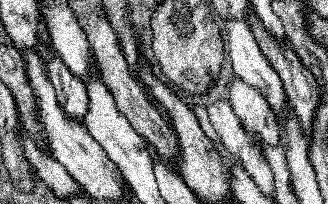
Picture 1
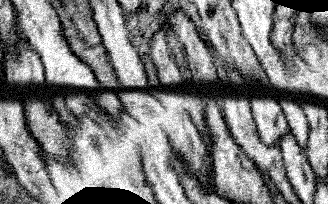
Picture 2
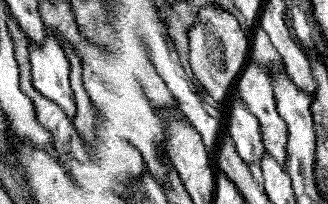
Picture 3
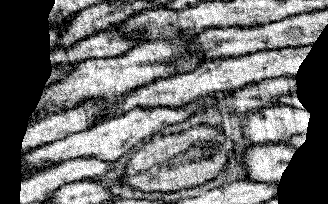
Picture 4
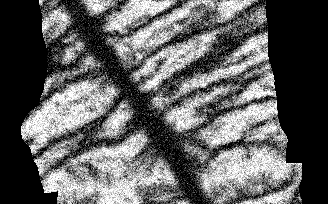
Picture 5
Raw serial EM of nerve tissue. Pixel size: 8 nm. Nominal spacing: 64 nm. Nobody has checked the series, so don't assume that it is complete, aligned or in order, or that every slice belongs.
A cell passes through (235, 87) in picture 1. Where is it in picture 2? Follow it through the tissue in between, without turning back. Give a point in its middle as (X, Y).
(270, 121)

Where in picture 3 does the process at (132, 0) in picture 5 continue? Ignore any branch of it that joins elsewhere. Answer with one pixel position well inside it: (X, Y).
(51, 66)

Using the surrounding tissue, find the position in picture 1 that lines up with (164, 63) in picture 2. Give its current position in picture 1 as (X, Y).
(172, 50)

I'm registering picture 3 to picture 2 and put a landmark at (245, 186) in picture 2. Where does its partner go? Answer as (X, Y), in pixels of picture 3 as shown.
(223, 202)

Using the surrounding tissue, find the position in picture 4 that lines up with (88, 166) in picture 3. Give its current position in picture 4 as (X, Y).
(127, 4)

